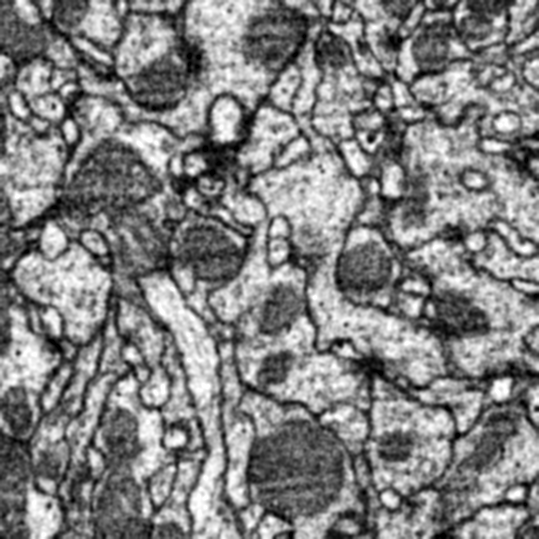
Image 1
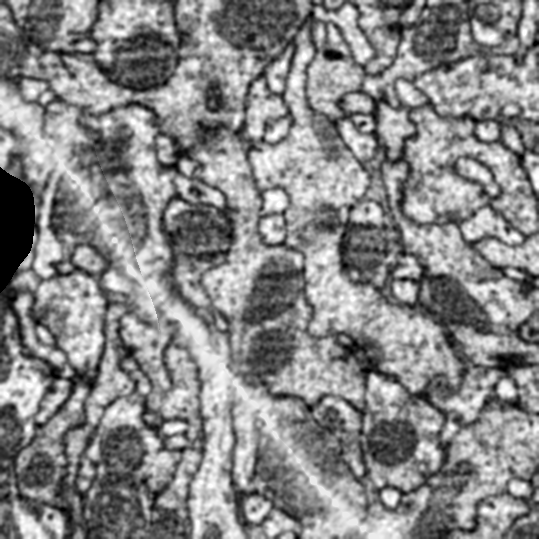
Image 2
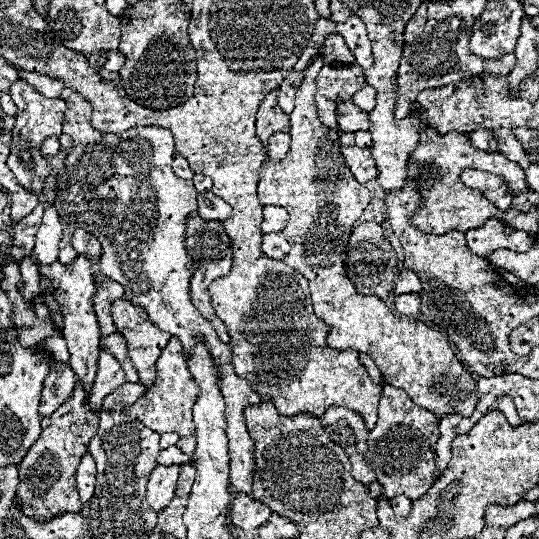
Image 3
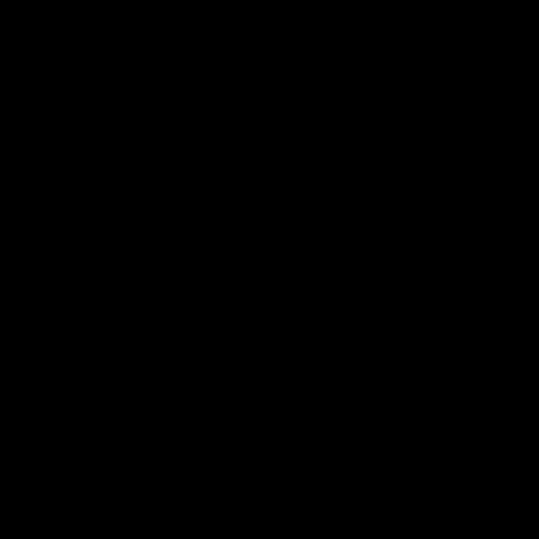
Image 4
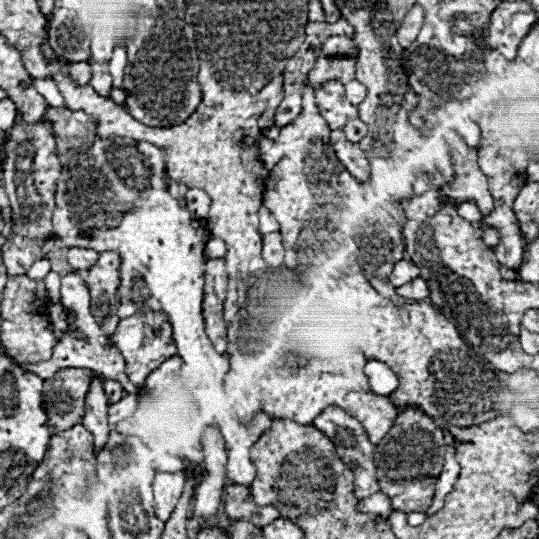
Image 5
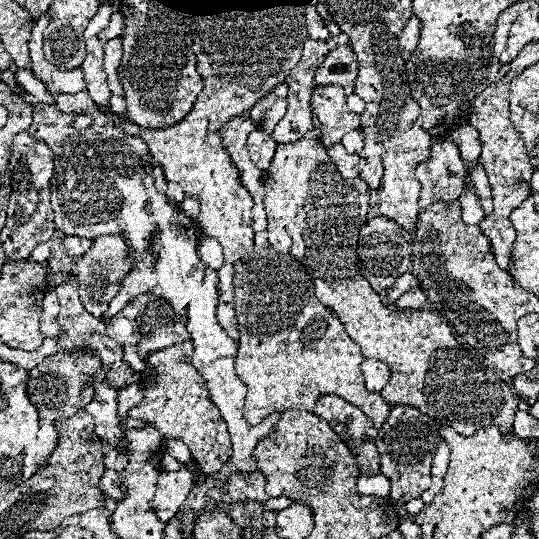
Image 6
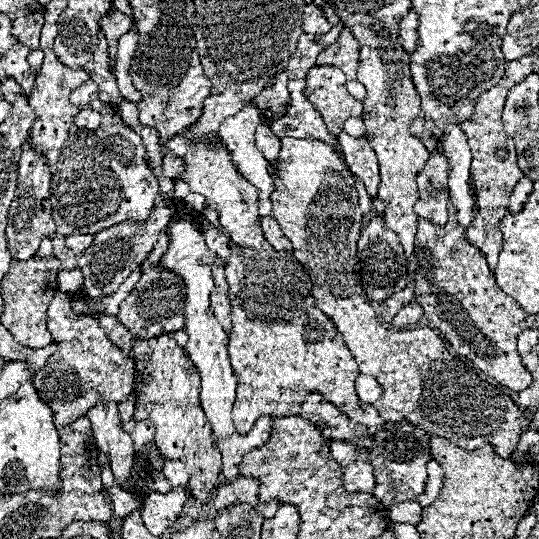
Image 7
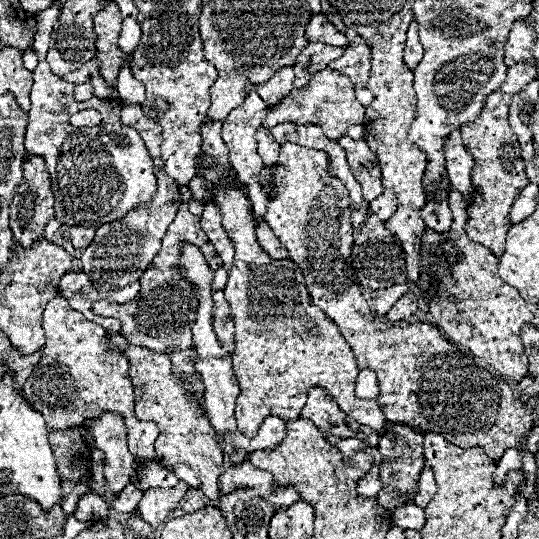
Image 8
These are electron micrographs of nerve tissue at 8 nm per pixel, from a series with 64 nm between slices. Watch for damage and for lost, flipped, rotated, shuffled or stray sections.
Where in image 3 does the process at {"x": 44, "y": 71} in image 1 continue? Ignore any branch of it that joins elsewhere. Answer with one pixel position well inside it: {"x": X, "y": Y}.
{"x": 37, "y": 118}

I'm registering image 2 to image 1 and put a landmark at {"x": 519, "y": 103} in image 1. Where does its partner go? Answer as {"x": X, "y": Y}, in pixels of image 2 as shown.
{"x": 526, "y": 90}

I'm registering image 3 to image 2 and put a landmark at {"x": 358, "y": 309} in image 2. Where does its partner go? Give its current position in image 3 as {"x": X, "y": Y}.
{"x": 368, "y": 325}

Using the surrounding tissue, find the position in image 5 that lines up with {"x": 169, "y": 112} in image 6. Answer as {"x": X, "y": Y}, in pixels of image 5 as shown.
{"x": 174, "y": 116}

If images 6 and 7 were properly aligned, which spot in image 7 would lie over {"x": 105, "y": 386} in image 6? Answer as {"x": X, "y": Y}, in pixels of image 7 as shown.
{"x": 102, "y": 387}

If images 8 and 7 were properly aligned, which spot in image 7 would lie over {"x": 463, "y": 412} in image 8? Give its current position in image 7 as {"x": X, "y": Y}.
{"x": 468, "y": 419}

